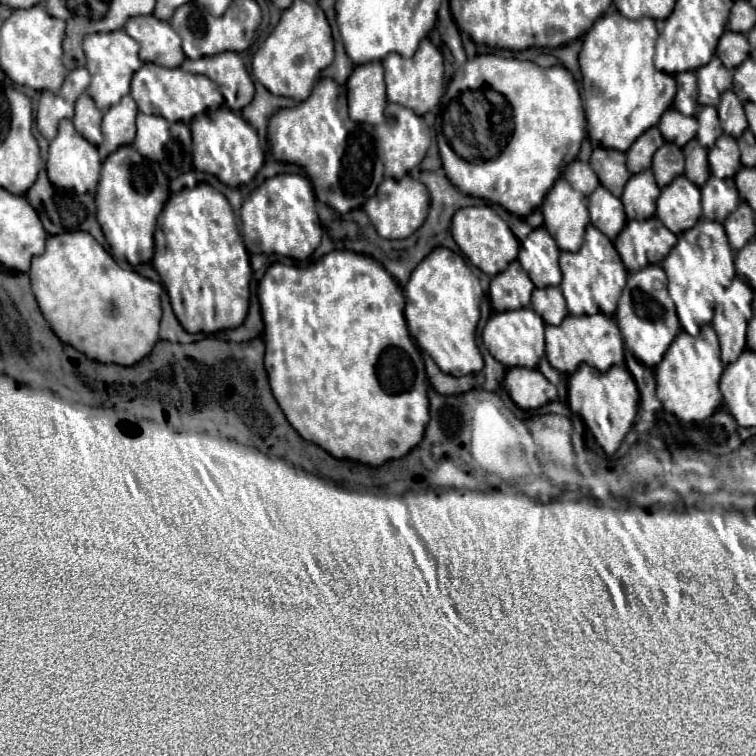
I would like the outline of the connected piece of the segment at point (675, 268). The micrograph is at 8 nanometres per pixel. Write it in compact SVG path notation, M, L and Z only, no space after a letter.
M701 218L701 222L693 226L693 230L687 230L685 234L679 236L677 244L667 254L667 258L661 262L661 266L667 274L669 296L677 306L677 316L679 316L683 330L689 332L691 336L697 336L699 328L703 324L709 324L713 318L715 294L725 290L735 276L733 252L727 242L723 224Z

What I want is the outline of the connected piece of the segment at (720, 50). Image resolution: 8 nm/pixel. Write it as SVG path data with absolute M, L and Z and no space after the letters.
M725 30L725 34L719 40L719 46L717 46L717 58L723 62L723 66L727 70L733 70L741 62L745 62L749 58L749 42L747 42L745 34Z

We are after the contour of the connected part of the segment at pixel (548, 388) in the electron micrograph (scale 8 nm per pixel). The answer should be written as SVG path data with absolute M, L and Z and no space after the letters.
M509 368L505 376L505 390L519 408L539 408L557 398L557 388L539 372L531 368Z

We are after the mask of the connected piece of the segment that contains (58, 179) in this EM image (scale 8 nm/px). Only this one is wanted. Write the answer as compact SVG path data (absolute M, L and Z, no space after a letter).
M61 120L59 134L49 144L49 158L47 158L49 180L59 188L71 188L79 194L95 192L99 182L99 170L101 170L101 156L97 146L81 138L81 134L77 134L77 130L73 128L71 120Z

